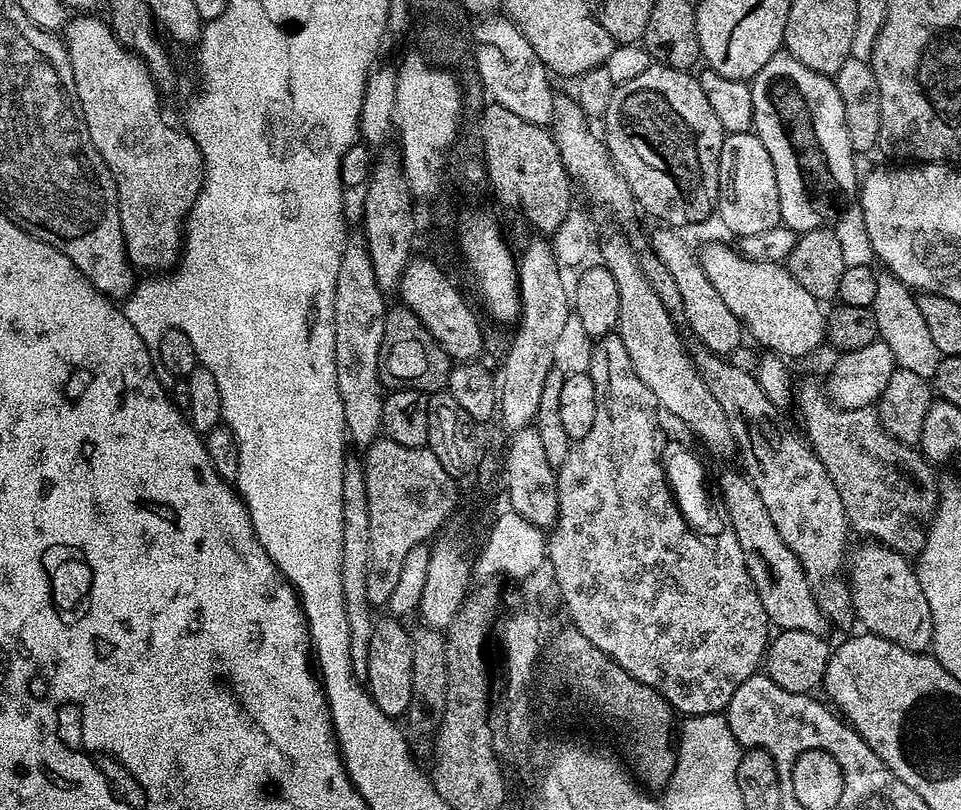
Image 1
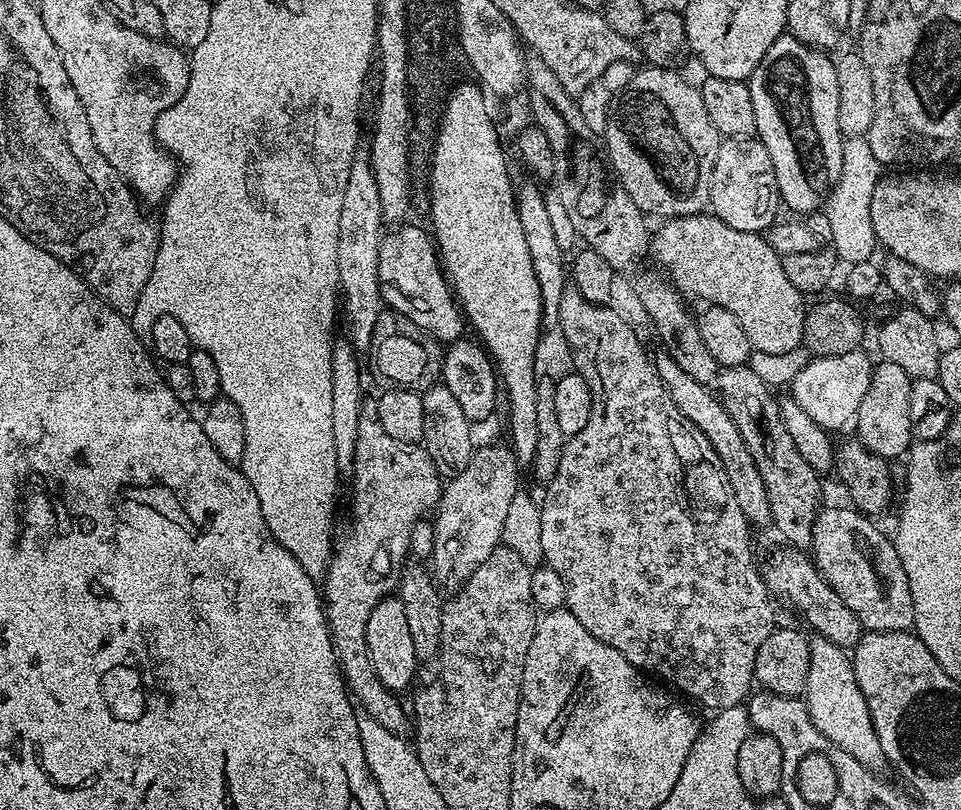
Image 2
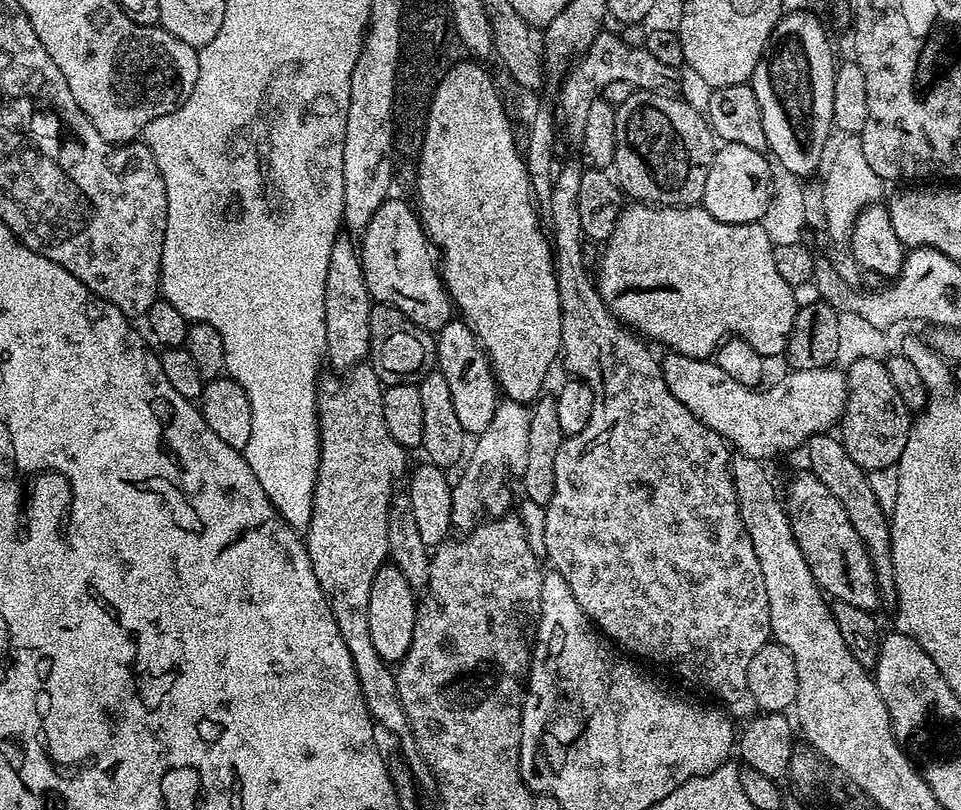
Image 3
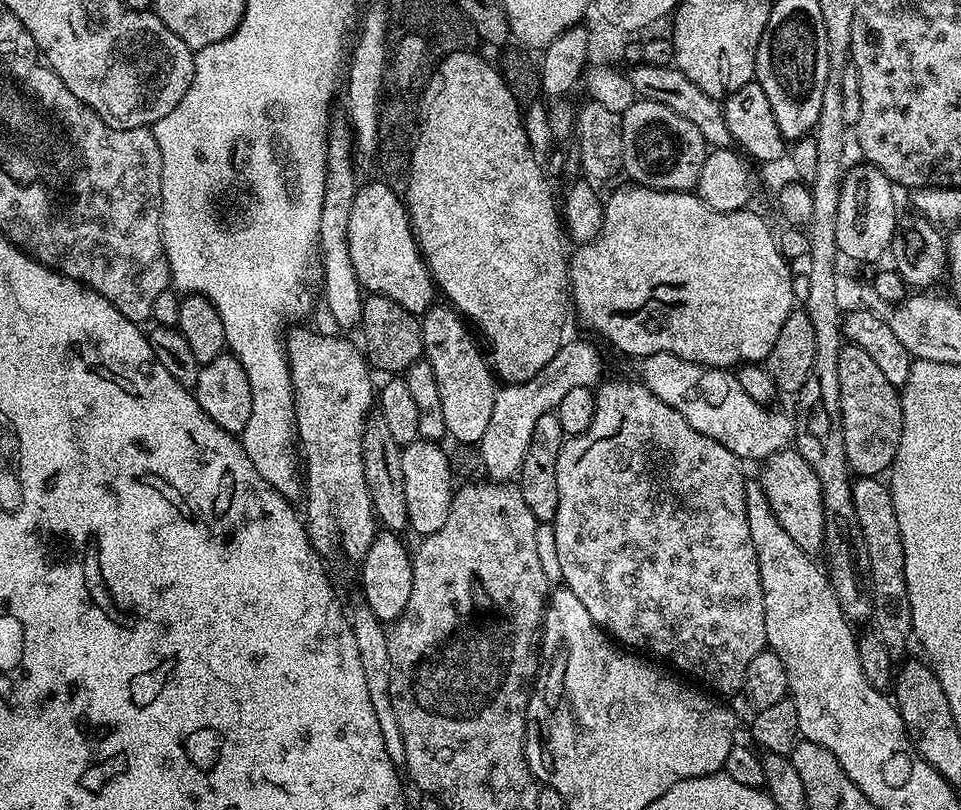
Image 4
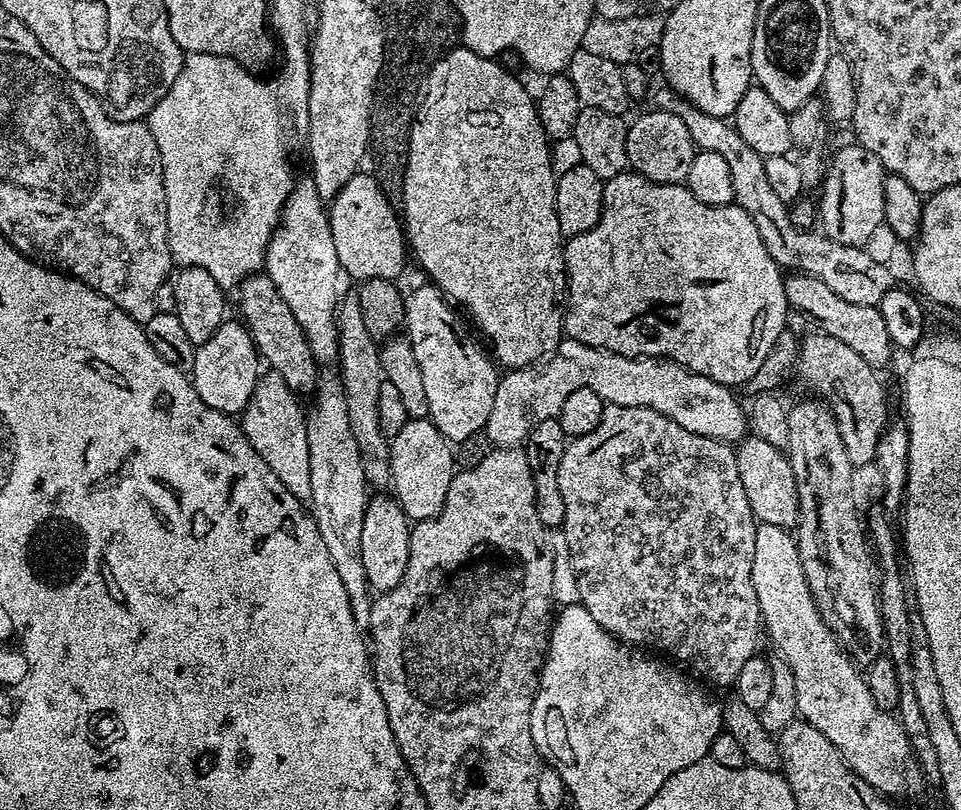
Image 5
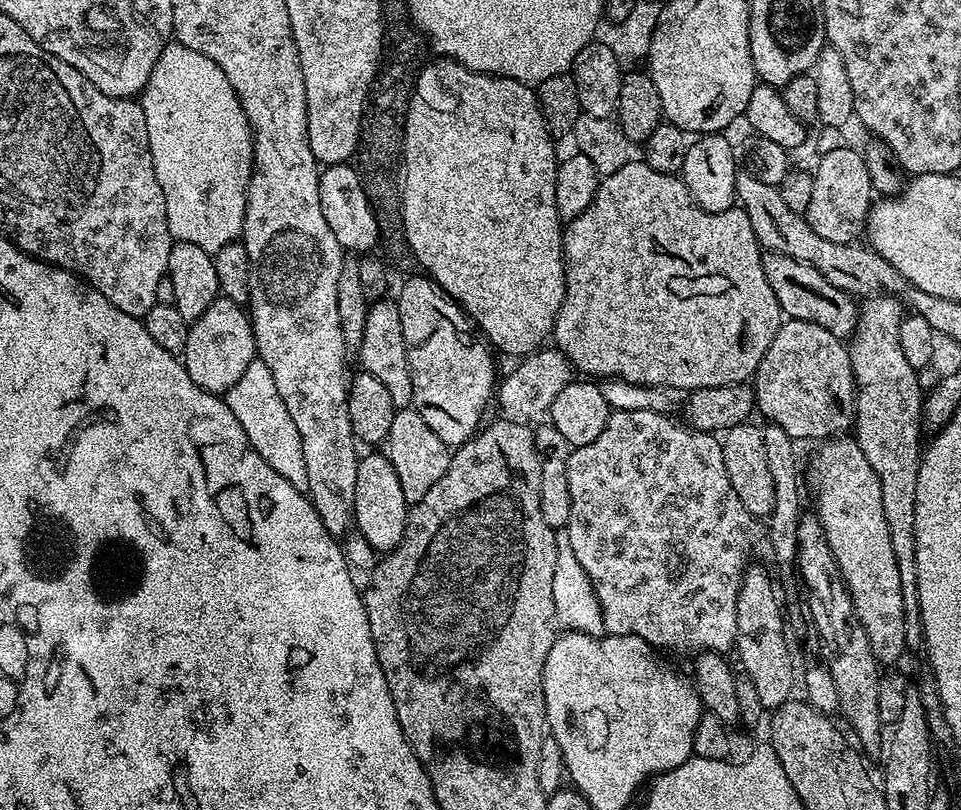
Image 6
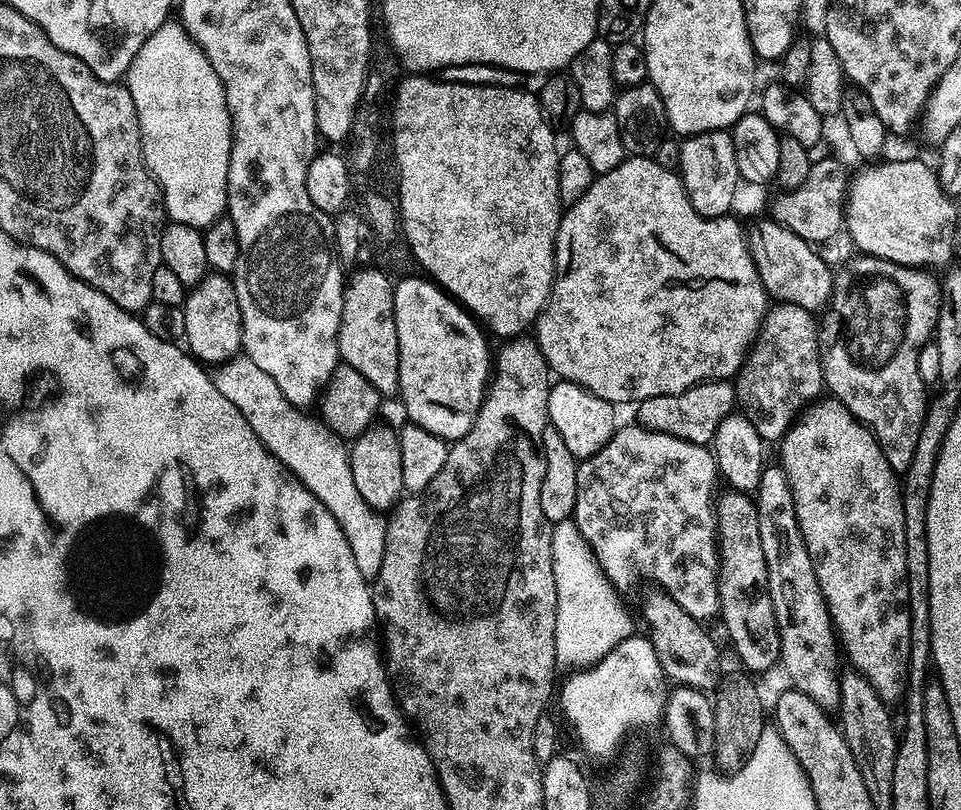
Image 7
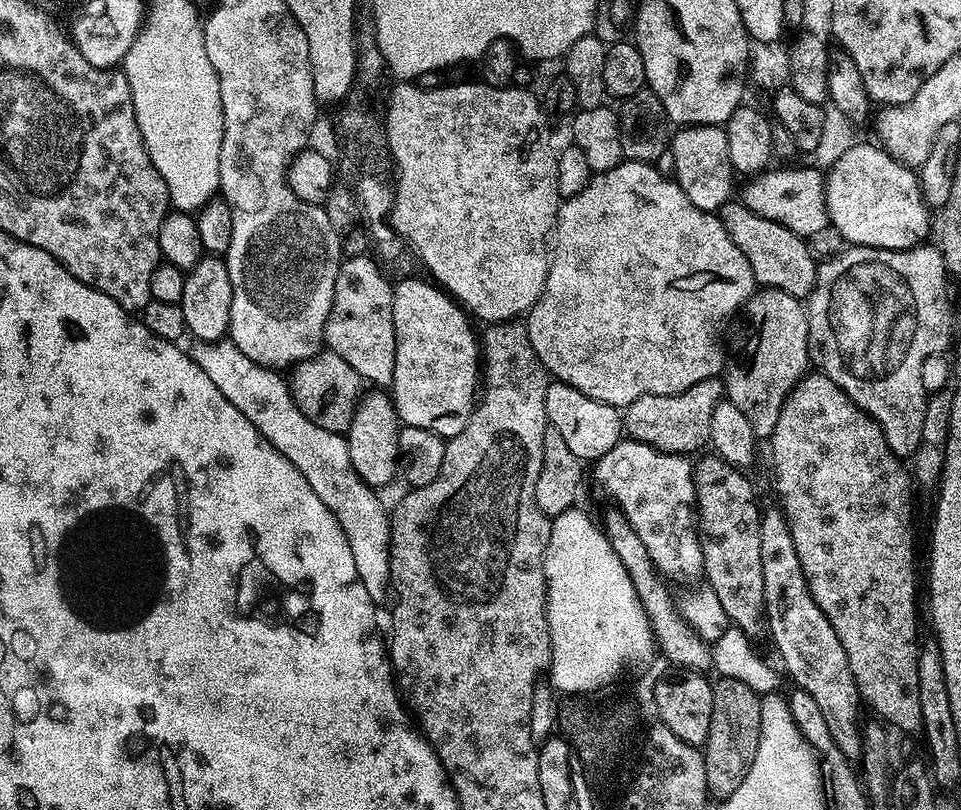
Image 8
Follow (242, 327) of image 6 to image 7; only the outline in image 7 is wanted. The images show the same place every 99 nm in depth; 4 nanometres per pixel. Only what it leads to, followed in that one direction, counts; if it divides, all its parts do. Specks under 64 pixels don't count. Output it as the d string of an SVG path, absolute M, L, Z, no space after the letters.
M209 274L185 295L184 317L186 348L205 366L219 366L227 363L241 351L244 343L242 310L238 306L235 283L227 275Z

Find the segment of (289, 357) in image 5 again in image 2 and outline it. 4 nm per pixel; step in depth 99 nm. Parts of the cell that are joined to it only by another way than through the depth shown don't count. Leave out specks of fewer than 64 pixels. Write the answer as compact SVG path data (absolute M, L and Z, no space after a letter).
M366 402L360 407L360 433L358 446L354 450L350 483L352 483L352 521L348 524L348 536L335 537L332 559L328 561L328 569L324 571L322 577L324 614L328 618L328 627L332 630L336 663L344 673L344 682L355 703L365 715L386 726L386 730L407 737L410 732L409 709L400 701L401 697L391 692L382 684L378 674L374 674L374 662L370 662L370 646L366 646L366 622L370 622L370 613L374 611L374 606L378 606L378 602L382 602L397 591L400 575L410 556L412 531L415 524L423 521L439 504L442 477L423 446L394 442L394 438L390 438L390 434L382 430L382 422L378 422L375 403Z

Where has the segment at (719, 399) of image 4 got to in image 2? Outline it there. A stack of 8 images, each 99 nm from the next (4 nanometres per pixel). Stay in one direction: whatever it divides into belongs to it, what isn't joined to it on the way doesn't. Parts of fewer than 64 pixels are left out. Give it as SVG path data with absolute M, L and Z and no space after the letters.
M864 350L837 356L817 356L793 378L790 383L790 396L806 410L818 426L827 430L844 428L847 424L849 427L855 421L858 406L862 406L862 398L866 398L866 390L870 390L873 367L874 360Z

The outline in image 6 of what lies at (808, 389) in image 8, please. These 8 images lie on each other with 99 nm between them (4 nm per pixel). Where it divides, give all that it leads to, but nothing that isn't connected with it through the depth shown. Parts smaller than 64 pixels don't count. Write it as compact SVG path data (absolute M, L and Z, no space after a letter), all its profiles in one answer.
M832 438L817 448L820 449L817 450L812 465L806 468L806 480L808 476L812 492L816 495L814 514L824 528L826 542L838 562L838 570L848 588L854 610L866 630L866 638L870 638L870 646L876 659L884 666L899 665L896 663L906 655L906 618L902 606L902 578L898 578L898 562L894 558L894 546L890 542L890 526L886 526L886 513L882 511L882 482L878 482L874 466L866 462L866 454L862 454L855 439Z

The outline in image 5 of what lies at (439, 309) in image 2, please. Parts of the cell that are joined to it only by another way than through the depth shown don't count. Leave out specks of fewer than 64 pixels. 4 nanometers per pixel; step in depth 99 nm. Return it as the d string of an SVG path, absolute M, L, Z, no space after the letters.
M361 170L354 174L338 190L338 194L330 201L328 209L328 221L330 222L330 234L334 234L334 254L338 254L340 271L345 277L353 276L356 282L369 280L370 278L386 278L396 280L399 272L404 268L404 252L406 256L406 233L402 227L401 217L394 209L393 201L386 198L382 186L377 182L375 175L366 174Z

